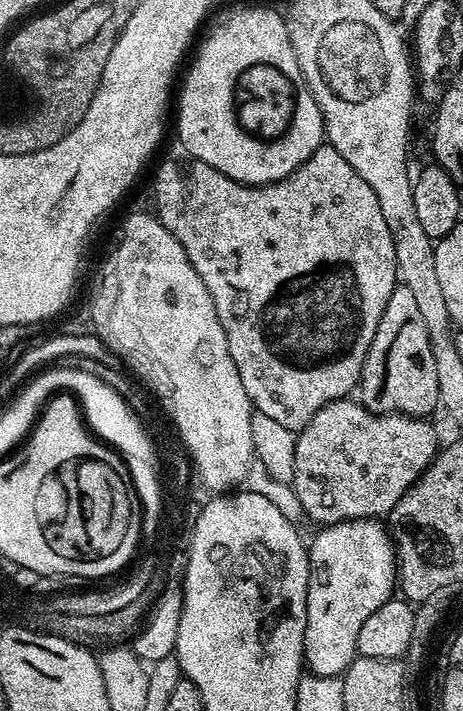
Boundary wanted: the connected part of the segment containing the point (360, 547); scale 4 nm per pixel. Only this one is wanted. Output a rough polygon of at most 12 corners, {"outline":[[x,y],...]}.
{"outline":[[379,519],[307,545],[304,663],[340,676],[398,584]]}

